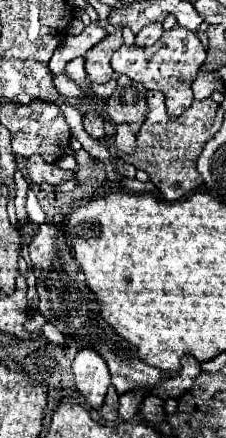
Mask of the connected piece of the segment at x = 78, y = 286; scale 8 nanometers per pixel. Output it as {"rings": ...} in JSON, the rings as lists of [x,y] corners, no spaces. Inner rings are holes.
{"rings":[[[52,222],[40,224],[32,244],[28,246],[28,252],[30,252],[32,270],[36,274],[36,282],[48,282],[48,286],[44,286],[46,288],[44,294],[40,294],[40,306],[38,306],[40,314],[48,322],[52,322],[64,336],[76,340],[82,346],[96,350],[106,360],[106,364],[110,368],[112,384],[118,394],[124,394],[132,388],[152,390],[152,386],[156,386],[162,378],[168,376],[162,370],[142,362],[138,358],[138,354],[132,350],[132,346],[126,340],[122,340],[114,332],[114,328],[100,316],[100,304],[94,298],[94,294],[88,292],[86,278],[80,272],[80,268],[76,266],[72,248],[70,248],[68,238],[62,228],[58,228]],[[50,282],[54,282],[54,284],[50,286]]]}

